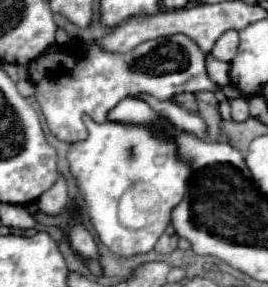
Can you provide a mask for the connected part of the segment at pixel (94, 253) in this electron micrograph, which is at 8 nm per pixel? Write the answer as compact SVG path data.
M75 222L69 232L69 244L71 250L83 258L83 260L99 260L99 248L95 238L81 226L81 222Z

